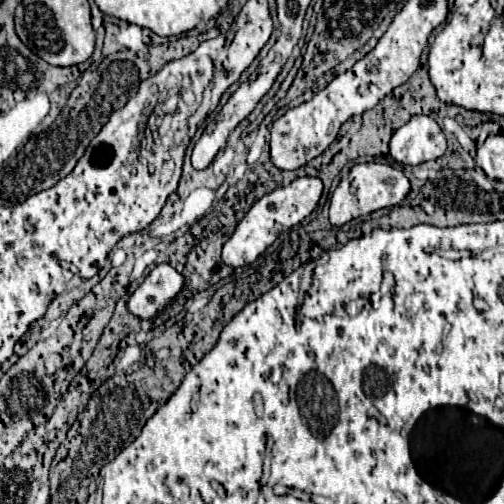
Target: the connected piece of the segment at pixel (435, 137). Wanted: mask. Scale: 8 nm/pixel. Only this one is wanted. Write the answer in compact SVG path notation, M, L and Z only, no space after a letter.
M412 116L390 138L390 156L402 164L422 164L446 152L442 128L430 116Z

